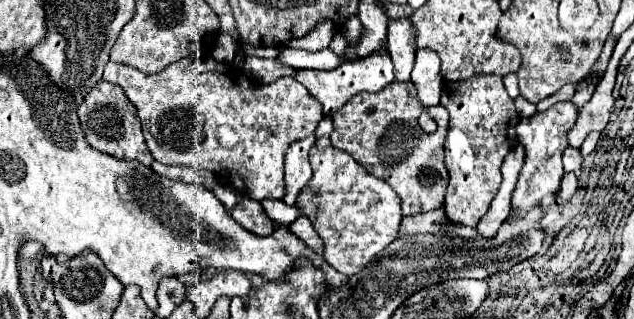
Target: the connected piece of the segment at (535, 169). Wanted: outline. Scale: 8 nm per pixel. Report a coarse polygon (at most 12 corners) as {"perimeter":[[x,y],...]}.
{"perimeter":[[559,102],[519,120],[527,152],[511,212],[559,190],[579,108]]}

